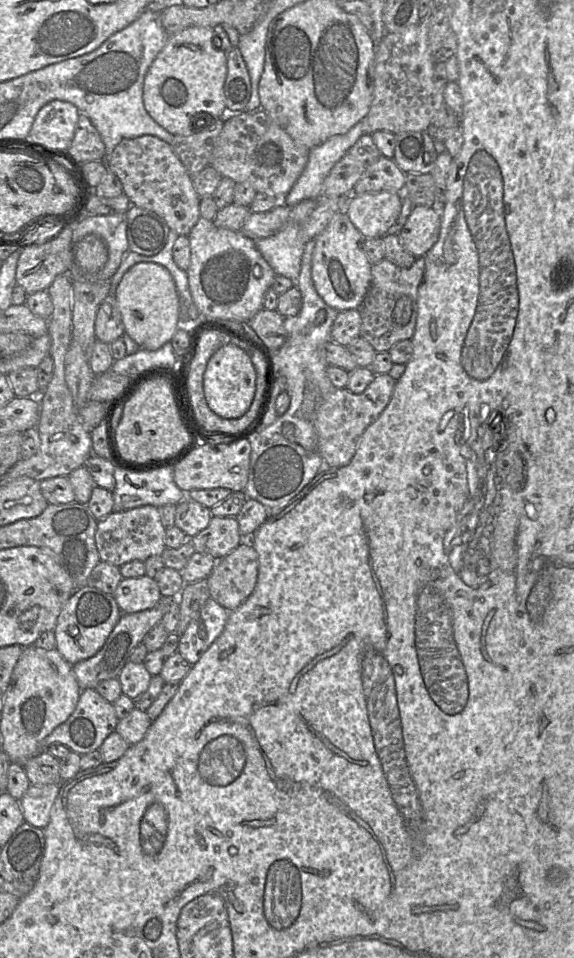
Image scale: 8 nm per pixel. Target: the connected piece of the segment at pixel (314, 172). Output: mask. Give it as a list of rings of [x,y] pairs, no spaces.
[[[360,121],[347,133],[331,136],[320,145],[311,148],[303,172],[280,202],[295,205],[305,199],[318,199],[330,170],[362,135],[364,128],[363,122]]]

